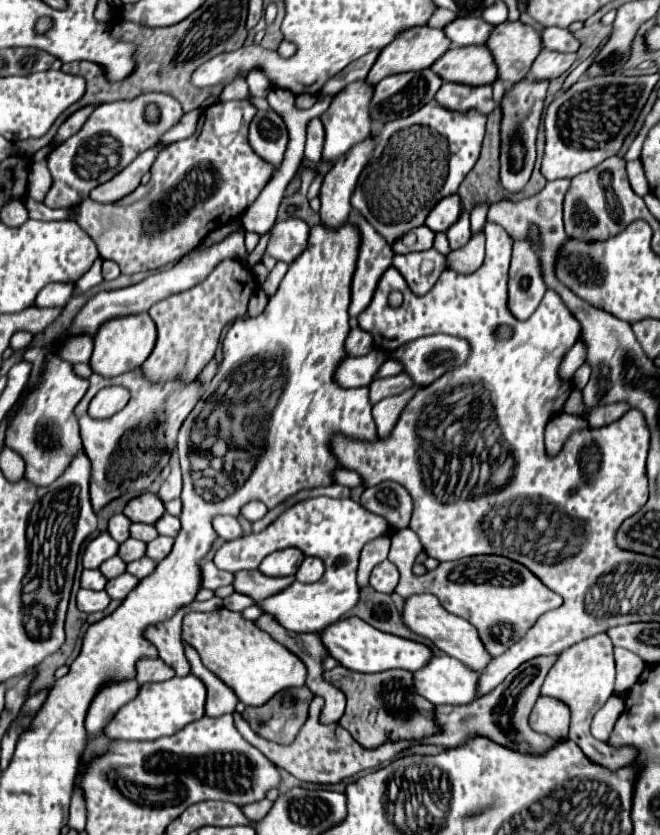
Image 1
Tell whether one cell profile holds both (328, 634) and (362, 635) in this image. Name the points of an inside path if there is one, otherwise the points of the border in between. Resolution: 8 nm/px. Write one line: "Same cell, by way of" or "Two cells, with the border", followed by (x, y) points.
Same cell, by way of (340, 642)

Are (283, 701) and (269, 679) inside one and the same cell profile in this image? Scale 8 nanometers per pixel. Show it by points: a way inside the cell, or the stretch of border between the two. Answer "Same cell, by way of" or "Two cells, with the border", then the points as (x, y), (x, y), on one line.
Two cells, with the border (247, 707), (261, 706), (282, 690), (299, 688), (305, 685)

